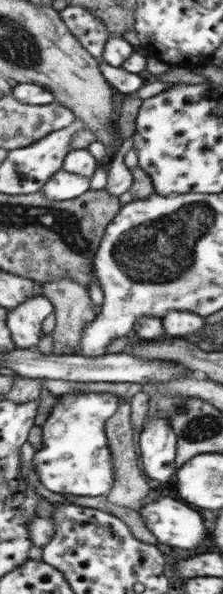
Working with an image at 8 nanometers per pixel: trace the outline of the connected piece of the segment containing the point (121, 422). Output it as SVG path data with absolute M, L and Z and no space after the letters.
M118 397L117 411L107 421L105 421L105 436L109 442L111 458L113 458L113 472L115 472L115 483L107 495L109 503L132 510L139 510L147 503L147 495L151 487L143 477L143 472L139 469L139 459L135 451L135 441L133 440L133 426L131 426L131 407L129 399Z

